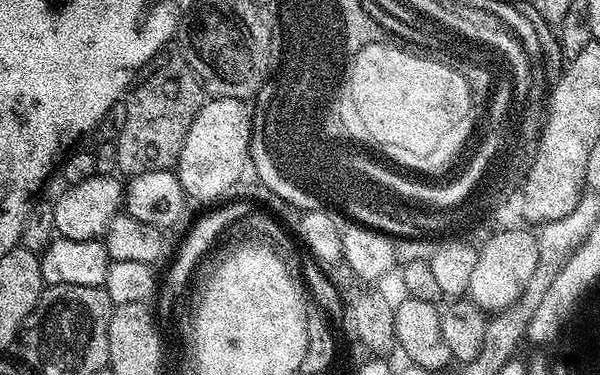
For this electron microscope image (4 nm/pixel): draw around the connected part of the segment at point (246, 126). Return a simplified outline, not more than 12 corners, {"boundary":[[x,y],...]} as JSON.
{"boundary":[[214,97],[174,172],[185,198],[233,192],[250,165],[252,115]]}

